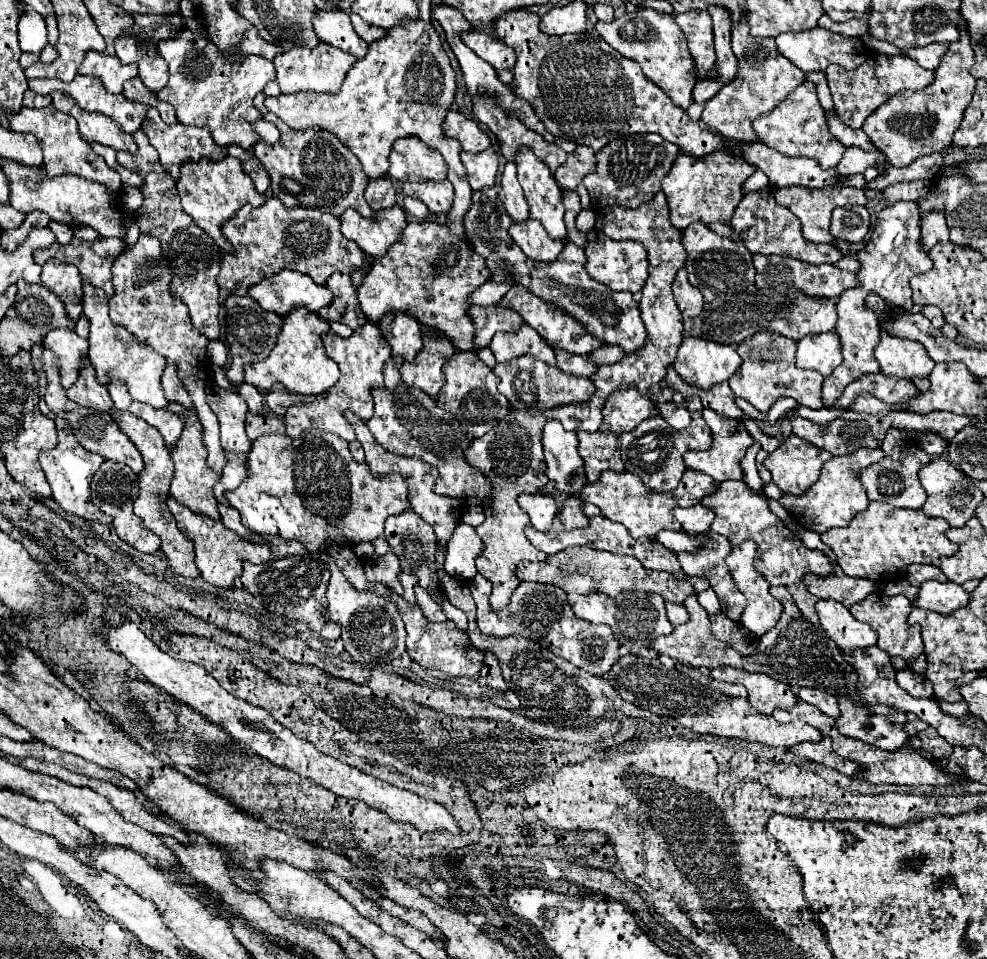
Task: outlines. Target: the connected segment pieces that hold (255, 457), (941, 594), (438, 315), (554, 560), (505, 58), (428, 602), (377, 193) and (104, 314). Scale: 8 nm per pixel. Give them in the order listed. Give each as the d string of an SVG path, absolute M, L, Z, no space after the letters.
M320 430L298 438L286 434L256 438L248 460L248 478L226 498L252 532L298 540L310 552L328 548L326 540L348 546L372 542L384 534L384 522L390 514L410 508L402 476L376 478L366 462L352 458L346 440Z
M924 582L916 600L918 608L928 608L938 614L950 614L968 604L968 592L954 582Z
M410 222L402 232L402 240L394 244L386 256L374 258L372 268L366 272L364 282L358 288L358 298L362 312L372 322L378 322L386 312L406 312L418 318L420 324L442 332L460 352L474 352L474 322L468 316L468 308L472 306L470 296L488 278L490 272L486 272L486 260L482 260L482 256L470 248L466 238L454 236L446 224Z
M586 546L568 548L564 552L548 556L546 562L520 562L516 568L516 576L518 576L518 580L524 580L524 582L554 584L554 586L562 588L564 592L576 592L576 594L604 592L612 598L624 590L644 590L644 592L656 592L668 602L682 604L686 600L686 596L694 594L694 588L688 580L678 580L670 572L646 570L632 556L618 556L618 554L610 554L610 552L594 550L594 548L586 548Z
M462 32L462 42L496 70L512 70L516 64L514 50L486 32Z
M416 585L414 587L414 593L416 596L416 601L420 604L424 616L430 620L430 622L444 622L446 620L446 614L442 612L442 606L428 594L428 592Z
M390 178L370 180L364 196L366 196L366 202L372 210L382 210L382 208L388 208L396 202L396 198L394 198L396 192L394 192L394 186L392 186Z
M82 276L82 290L84 290L84 314L90 318L90 362L98 374L98 380L102 384L112 382L114 378L120 378L126 382L130 396L138 402L150 404L154 408L166 408L168 400L164 398L162 386L160 386L160 378L162 372L166 368L166 358L158 356L158 352L154 352L148 344L142 344L140 340L134 340L134 336L130 332L126 332L126 328L120 328L118 324L114 324L108 316L108 296L92 286L84 276Z

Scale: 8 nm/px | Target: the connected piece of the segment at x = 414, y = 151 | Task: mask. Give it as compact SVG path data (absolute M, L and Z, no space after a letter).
M402 138L394 144L390 154L392 178L400 182L422 182L422 180L446 180L448 168L440 152L434 152L416 138Z

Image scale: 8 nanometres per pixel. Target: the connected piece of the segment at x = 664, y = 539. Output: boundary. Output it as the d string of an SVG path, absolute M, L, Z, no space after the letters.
M662 530L658 532L656 540L660 540L660 544L670 550L672 554L678 554L678 552L690 552L690 536L688 533L682 532L670 532L670 530Z

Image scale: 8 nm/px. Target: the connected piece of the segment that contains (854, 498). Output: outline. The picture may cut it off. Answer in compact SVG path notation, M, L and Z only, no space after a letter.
M862 448L854 454L848 454L848 456L838 456L838 458L830 458L824 468L822 468L822 476L818 478L818 482L802 496L790 496L790 494L784 494L780 498L780 504L790 512L790 516L802 524L806 530L814 530L818 534L830 530L830 528L836 528L836 526L846 526L850 524L850 520L868 508L868 496L866 496L866 490L862 488L862 482L860 482L860 472L862 468L882 460L884 454L882 450L870 450L870 448Z

